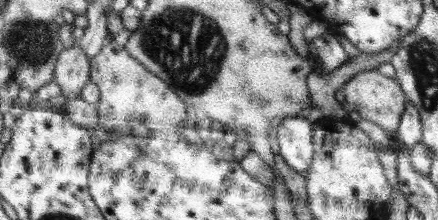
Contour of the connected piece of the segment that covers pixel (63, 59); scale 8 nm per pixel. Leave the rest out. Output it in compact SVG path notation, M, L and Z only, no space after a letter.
M76 42L75 46L64 48L57 57L54 68L54 76L61 93L66 100L73 100L79 97L83 87L91 78L91 60L87 58L84 50Z

